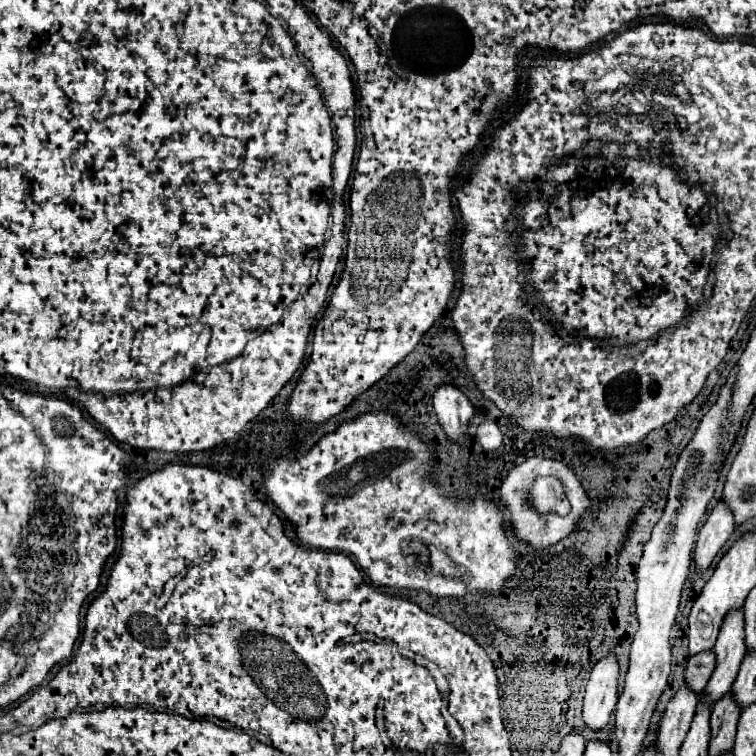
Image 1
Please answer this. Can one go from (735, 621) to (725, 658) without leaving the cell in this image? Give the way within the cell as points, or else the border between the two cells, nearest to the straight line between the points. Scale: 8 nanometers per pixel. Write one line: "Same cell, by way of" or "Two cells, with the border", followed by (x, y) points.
Same cell, by way of (729, 658)

